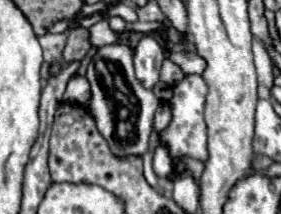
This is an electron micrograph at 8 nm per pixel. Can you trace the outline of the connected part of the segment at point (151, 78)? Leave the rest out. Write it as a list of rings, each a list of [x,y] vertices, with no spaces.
[[[145,36],[139,40],[135,48],[135,74],[145,88],[151,90],[159,82],[159,70],[163,58],[165,58],[163,48],[155,38]]]

